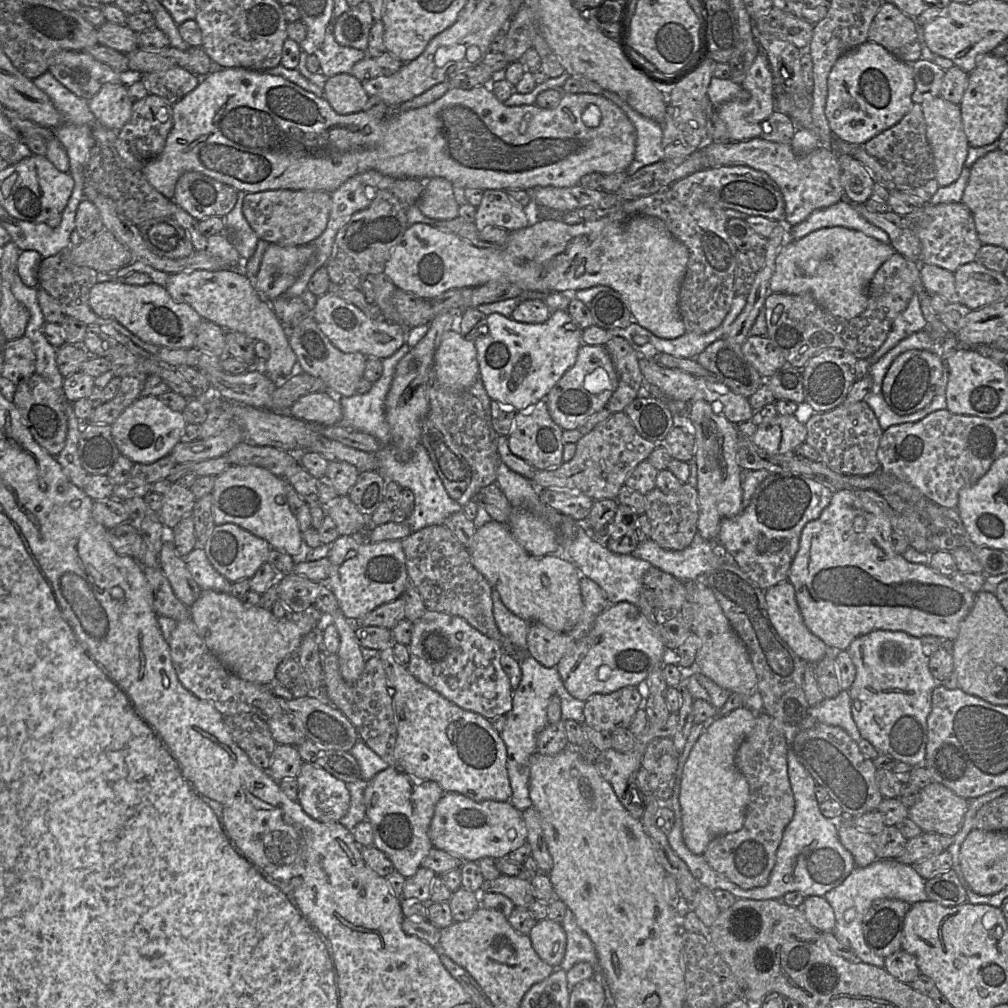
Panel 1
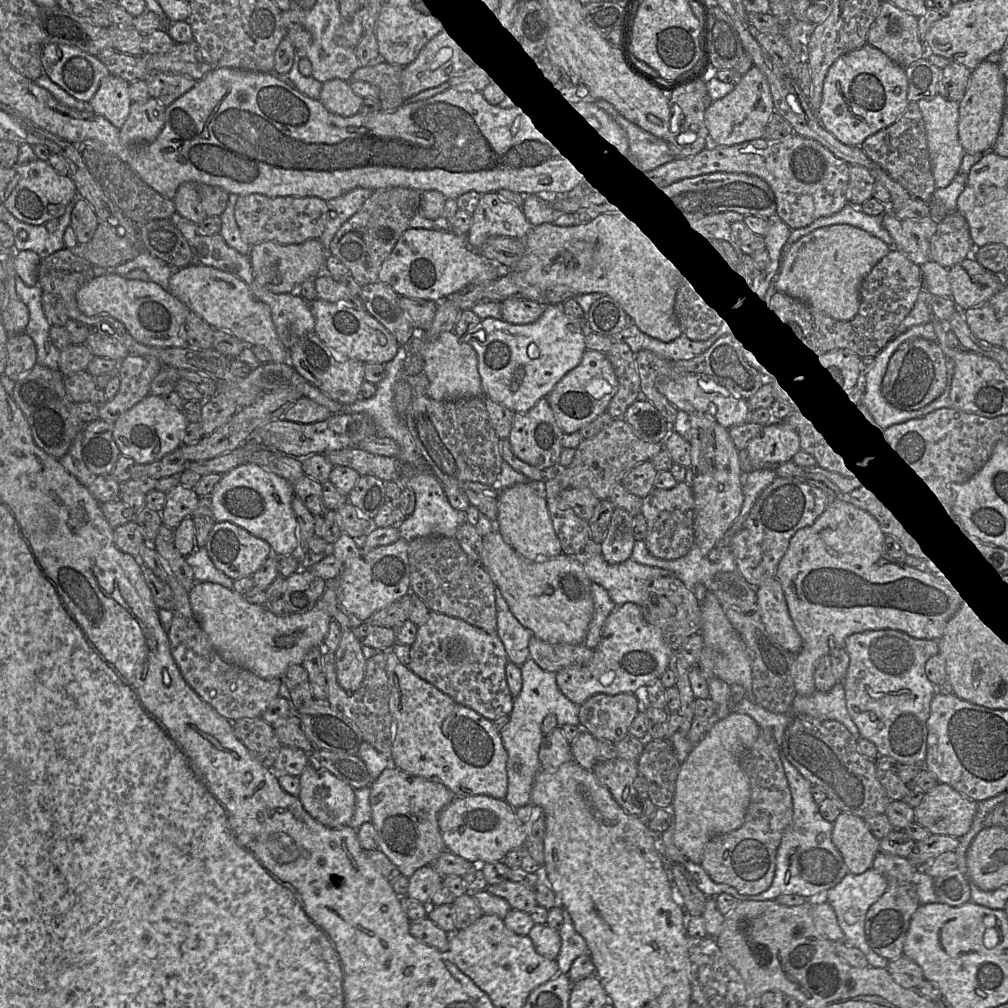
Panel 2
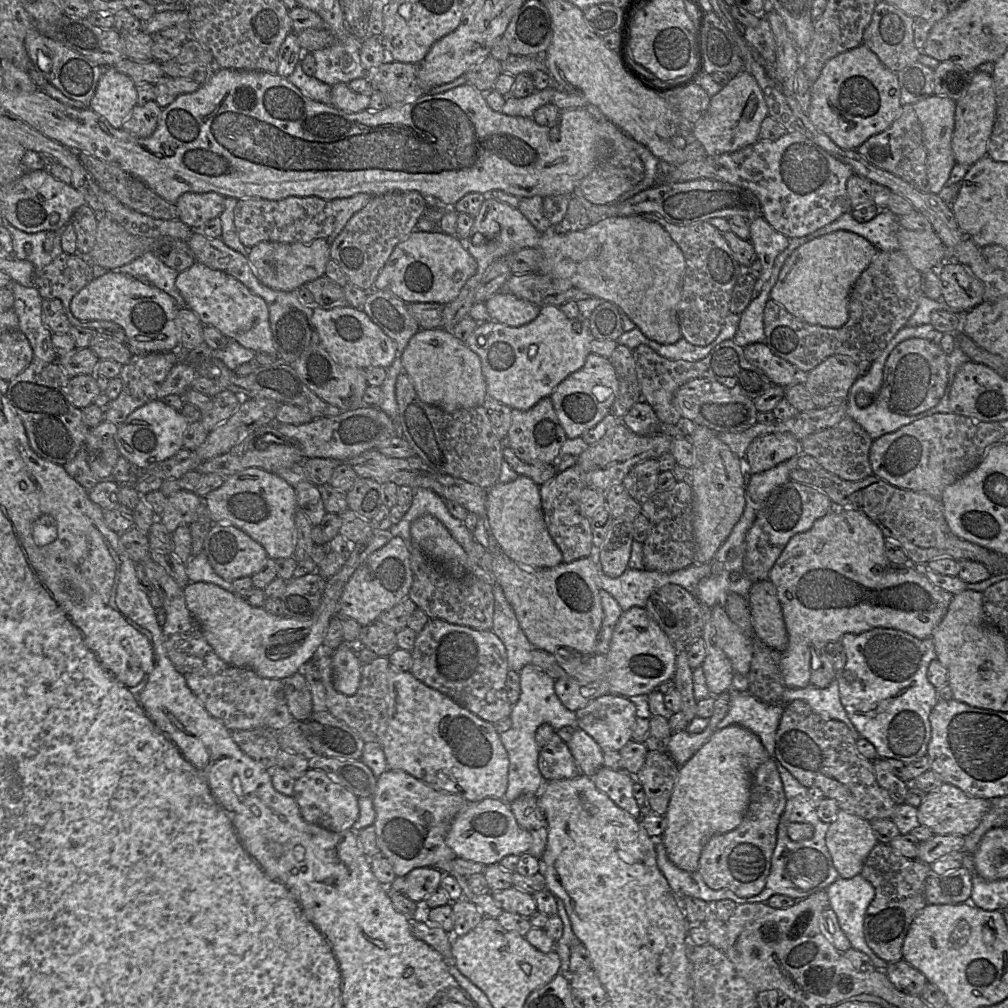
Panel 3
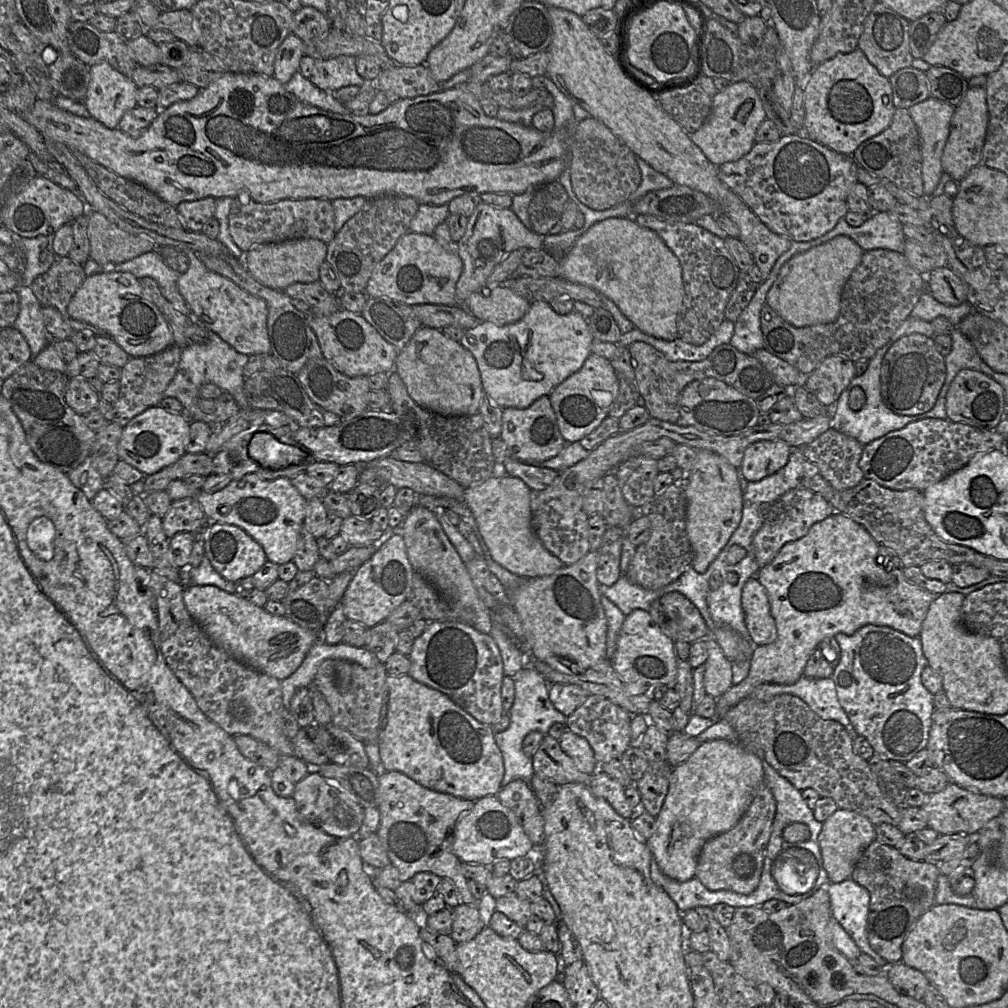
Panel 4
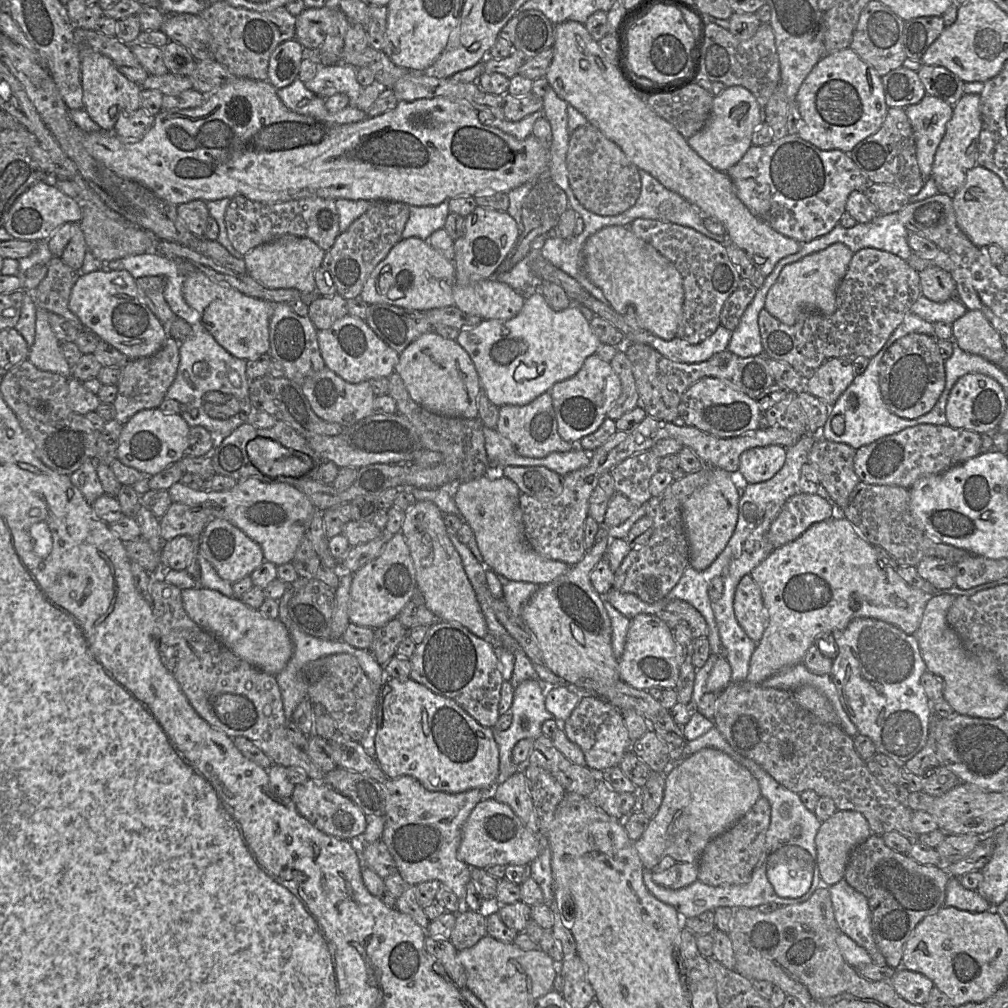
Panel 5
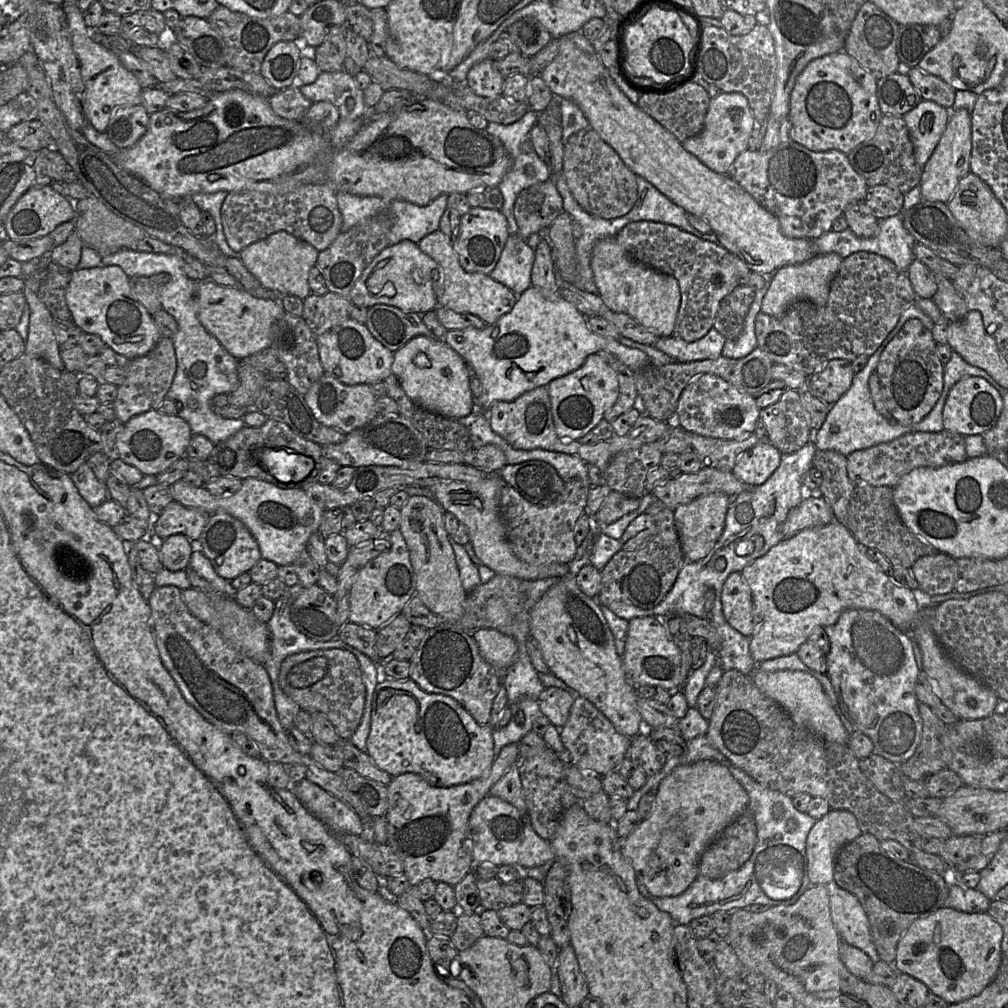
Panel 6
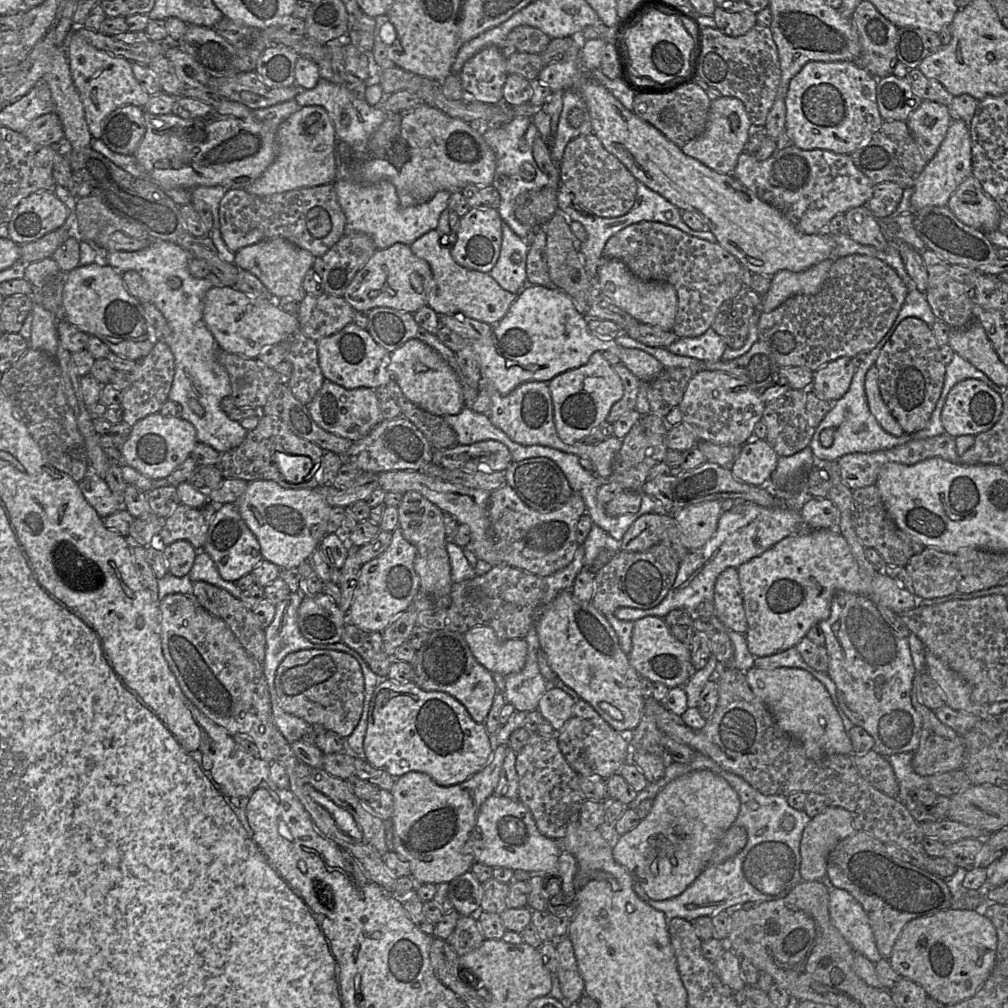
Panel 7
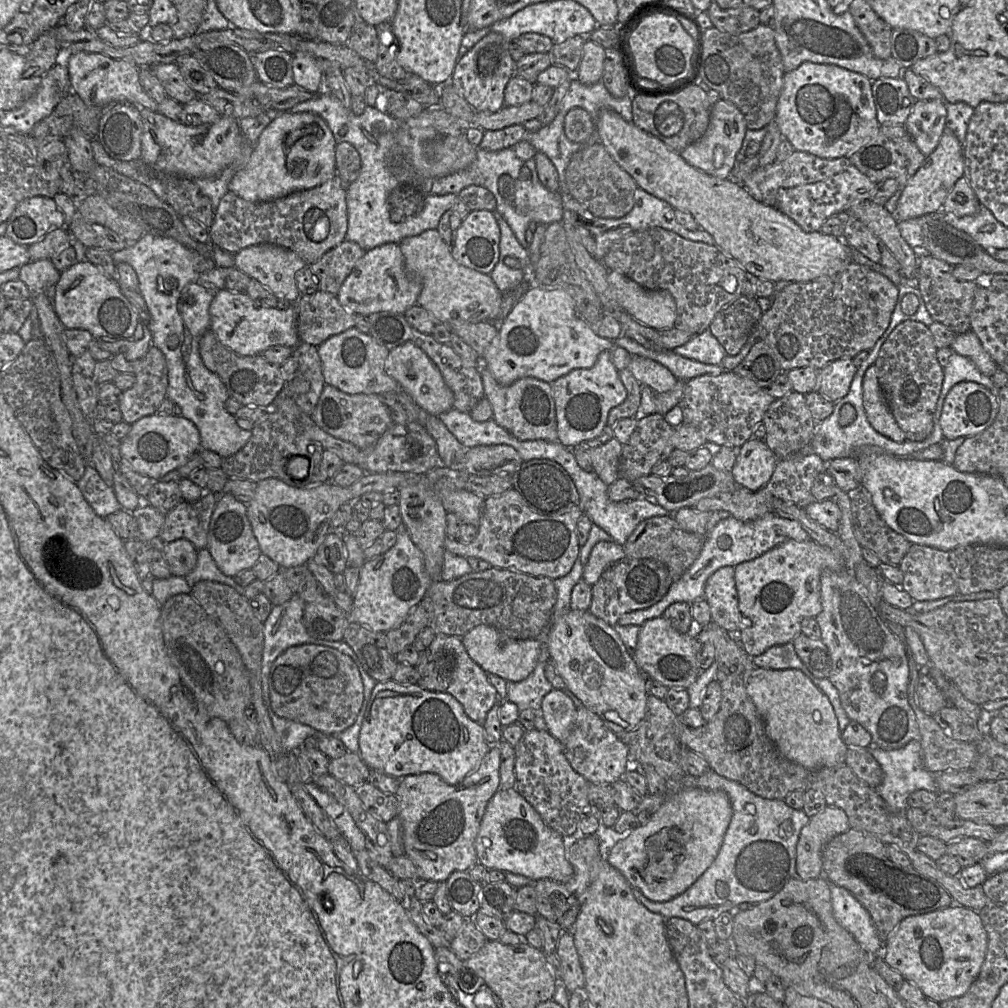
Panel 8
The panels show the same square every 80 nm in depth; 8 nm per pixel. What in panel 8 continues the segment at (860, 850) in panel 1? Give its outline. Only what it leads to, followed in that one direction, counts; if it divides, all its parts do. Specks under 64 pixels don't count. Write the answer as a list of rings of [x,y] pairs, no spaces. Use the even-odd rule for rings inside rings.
[[[827,807],[810,818],[801,830],[796,847],[796,873],[806,881],[819,877],[822,870],[822,852],[834,837],[850,829],[848,816],[840,808]]]

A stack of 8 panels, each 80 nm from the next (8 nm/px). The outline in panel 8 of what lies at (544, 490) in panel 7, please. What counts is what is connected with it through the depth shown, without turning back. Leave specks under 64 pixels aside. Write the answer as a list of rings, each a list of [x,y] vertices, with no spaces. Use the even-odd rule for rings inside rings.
[[[532,459],[523,462],[511,474],[512,488],[521,496],[526,505],[534,512],[543,515],[562,514],[572,506],[580,505],[575,484],[567,471],[550,459]]]

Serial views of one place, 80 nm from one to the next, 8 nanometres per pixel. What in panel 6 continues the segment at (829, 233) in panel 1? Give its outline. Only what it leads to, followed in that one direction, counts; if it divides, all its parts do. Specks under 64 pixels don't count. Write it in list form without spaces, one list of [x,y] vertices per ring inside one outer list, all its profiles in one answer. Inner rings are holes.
[[[832,252],[816,255],[800,264],[779,268],[772,277],[769,290],[762,302],[761,312],[769,316],[781,317],[788,307],[797,300],[808,300],[818,306],[826,305],[830,284],[838,273],[842,261],[843,258],[840,255]]]

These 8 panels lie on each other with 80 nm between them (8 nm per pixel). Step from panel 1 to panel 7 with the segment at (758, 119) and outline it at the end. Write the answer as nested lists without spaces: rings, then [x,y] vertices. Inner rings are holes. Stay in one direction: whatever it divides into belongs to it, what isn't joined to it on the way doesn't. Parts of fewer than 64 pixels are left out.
[[[721,96],[711,101],[704,132],[683,146],[682,152],[719,174],[732,174],[739,155],[745,151],[751,125],[751,120],[741,100]]]

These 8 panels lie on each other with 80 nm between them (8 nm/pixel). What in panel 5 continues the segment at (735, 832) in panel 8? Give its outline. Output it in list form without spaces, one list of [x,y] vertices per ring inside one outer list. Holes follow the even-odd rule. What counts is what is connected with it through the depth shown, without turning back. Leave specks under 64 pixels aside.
[[[738,756],[737,762],[758,780],[761,796],[765,797],[771,806],[771,820],[764,850],[746,884],[709,886],[697,879],[684,888],[671,890],[657,885],[652,879],[651,871],[643,870],[643,882],[649,892],[661,902],[673,906],[682,919],[698,916],[705,911],[714,911],[718,907],[756,908],[766,903],[795,905],[806,901],[822,885],[815,845],[815,837],[822,822],[816,818],[813,811],[804,806],[798,793],[780,785],[753,760]],[[795,825],[801,827],[798,837],[792,836]]]

